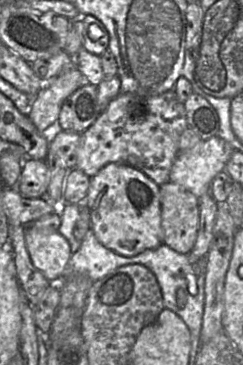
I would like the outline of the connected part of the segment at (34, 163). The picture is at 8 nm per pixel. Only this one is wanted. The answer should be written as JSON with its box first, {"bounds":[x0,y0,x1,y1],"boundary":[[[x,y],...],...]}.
{"bounds":[18,159,49,198],"boundary":[[[24,159],[18,192],[25,198],[43,197],[48,183],[49,169],[46,160]]]}

